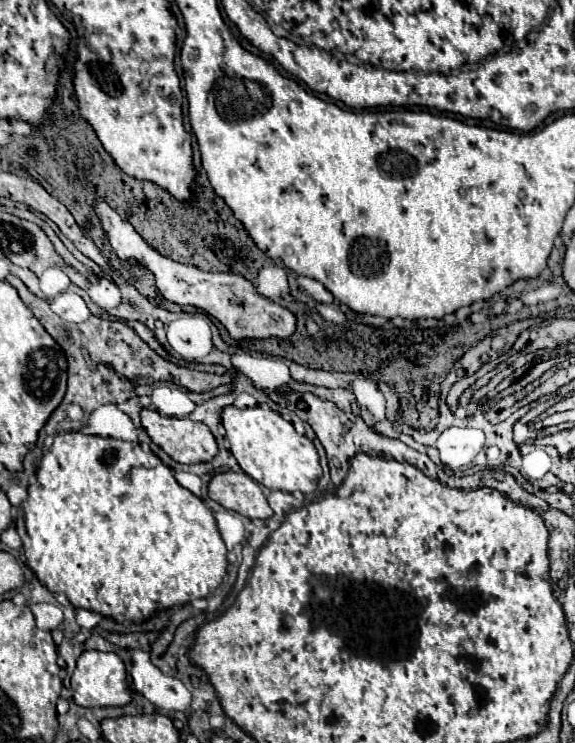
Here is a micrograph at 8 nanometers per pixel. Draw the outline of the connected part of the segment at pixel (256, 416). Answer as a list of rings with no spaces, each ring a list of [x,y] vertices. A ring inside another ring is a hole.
[[[229,405],[223,409],[223,425],[231,443],[231,453],[251,479],[269,489],[289,493],[313,493],[317,489],[317,481],[323,473],[319,465],[319,453],[313,441],[309,441],[305,435],[299,435],[279,413],[261,407],[237,409],[235,405]]]

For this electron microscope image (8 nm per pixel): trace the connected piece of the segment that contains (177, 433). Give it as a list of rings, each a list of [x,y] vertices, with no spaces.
[[[143,409],[141,411],[141,425],[143,429],[149,433],[151,441],[157,443],[171,459],[175,459],[177,463],[185,463],[185,465],[193,465],[193,463],[207,463],[217,455],[217,445],[215,445],[215,437],[211,435],[209,427],[205,423],[199,421],[191,421],[191,419],[177,419],[177,417],[165,417],[159,415],[153,409]]]

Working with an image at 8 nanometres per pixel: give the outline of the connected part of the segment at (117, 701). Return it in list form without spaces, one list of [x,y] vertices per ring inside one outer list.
[[[83,651],[71,675],[71,689],[75,703],[81,707],[119,707],[131,701],[131,687],[127,683],[125,663],[115,653]]]

